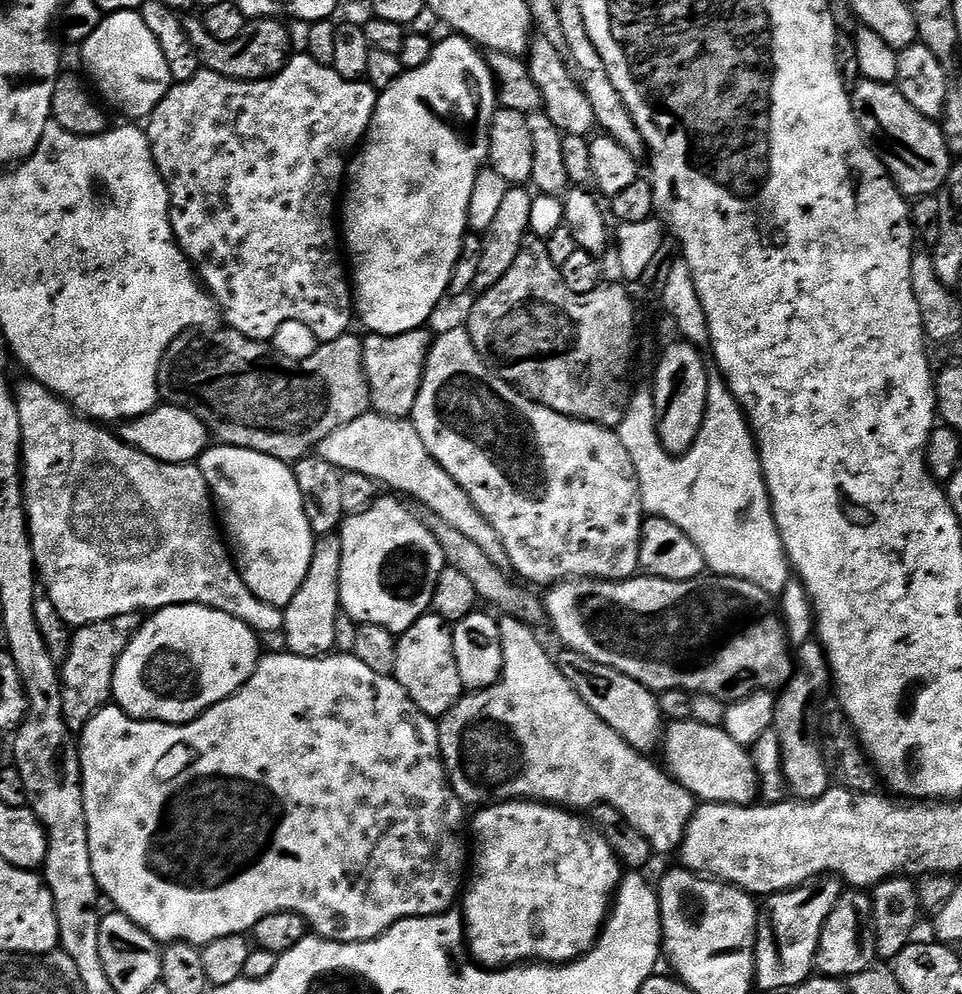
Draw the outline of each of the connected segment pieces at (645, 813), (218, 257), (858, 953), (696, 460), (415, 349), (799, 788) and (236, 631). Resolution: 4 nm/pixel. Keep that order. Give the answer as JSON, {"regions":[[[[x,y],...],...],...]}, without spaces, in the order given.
{"regions":[[[[501,615],[502,674],[494,686],[461,696],[458,703],[439,717],[440,742],[445,769],[454,794],[472,810],[506,800],[535,800],[569,810],[591,810],[595,804],[609,804],[650,842],[653,853],[675,853],[684,841],[688,823],[698,807],[695,796],[673,780],[659,763],[634,750],[566,682],[559,663],[544,649],[531,624]]],[[[296,54],[279,74],[268,80],[231,80],[207,70],[196,72],[189,80],[173,83],[166,98],[162,98],[151,116],[147,117],[146,131],[152,147],[152,157],[170,194],[170,226],[176,245],[196,269],[201,284],[208,289],[217,309],[222,313],[222,320],[228,323],[225,325],[231,331],[240,332],[251,340],[268,342],[278,326],[282,326],[282,322],[306,322],[306,326],[310,326],[310,330],[314,330],[314,334],[323,342],[343,336],[351,329],[348,327],[352,320],[354,324],[354,293],[342,259],[338,220],[334,213],[338,208],[337,197],[341,195],[346,180],[349,159],[368,133],[377,99],[377,89],[364,80],[347,80],[331,66],[314,62],[314,58],[307,54]]],[[[864,890],[841,891],[818,938],[815,971],[822,976],[851,978],[854,974],[862,974],[862,970],[873,967],[875,951],[876,939],[872,933],[872,902],[869,893]]],[[[712,366],[708,370],[708,397],[706,398],[706,414],[702,426],[696,435],[694,446],[690,446],[690,450],[685,452],[683,456],[672,456],[660,445],[660,435],[656,433],[657,422],[656,409],[652,407],[652,398],[647,387],[640,388],[631,393],[628,401],[628,409],[622,418],[619,426],[619,434],[622,438],[622,446],[626,446],[626,454],[630,454],[630,462],[634,462],[634,470],[636,477],[640,483],[640,501],[644,504],[644,511],[648,516],[657,516],[658,518],[666,518],[666,522],[674,522],[674,526],[678,526],[678,530],[682,530],[682,534],[686,534],[686,538],[690,538],[690,542],[694,542],[694,546],[698,546],[698,550],[702,550],[702,558],[709,573],[718,576],[733,576],[739,580],[746,582],[754,582],[754,586],[758,586],[762,590],[773,594],[783,593],[784,587],[788,585],[790,579],[790,565],[788,556],[784,553],[782,546],[782,538],[778,530],[774,518],[772,517],[772,499],[768,496],[768,487],[764,481],[764,471],[762,470],[762,462],[760,455],[756,449],[756,439],[752,436],[752,427],[748,424],[748,418],[744,414],[744,409],[740,406],[740,401],[736,395],[728,388],[728,383],[724,380],[724,375],[720,369]]],[[[415,328],[397,336],[368,334],[363,337],[362,362],[366,382],[370,386],[372,408],[381,416],[411,417],[414,402],[418,402],[418,390],[422,386],[428,351],[432,349],[433,333]]],[[[815,639],[799,645],[794,652],[794,667],[788,683],[779,689],[776,696],[776,709],[772,719],[774,731],[780,743],[780,765],[782,774],[789,789],[797,792],[801,800],[816,800],[821,790],[830,784],[828,765],[824,762],[823,753],[810,737],[804,733],[804,723],[808,720],[808,707],[812,704],[816,692],[824,692],[833,683],[834,677],[829,669],[825,653]]],[[[171,604],[151,613],[141,623],[136,637],[126,646],[114,670],[112,700],[135,720],[157,720],[163,724],[188,724],[218,702],[230,698],[254,674],[262,655],[261,637],[242,618],[201,604]]]]}

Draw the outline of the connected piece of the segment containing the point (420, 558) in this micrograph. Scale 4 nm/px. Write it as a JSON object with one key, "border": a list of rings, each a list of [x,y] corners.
{"border":[[[392,494],[384,495],[372,503],[370,510],[357,516],[345,515],[344,522],[338,529],[342,542],[340,606],[343,615],[351,618],[358,626],[382,626],[382,630],[399,634],[410,630],[410,626],[414,626],[418,618],[429,615],[434,586],[438,586],[438,574],[442,574],[446,561],[442,546],[438,546],[438,538],[434,538],[434,534],[424,525],[423,519],[419,515],[415,516],[403,504],[403,499]]]}

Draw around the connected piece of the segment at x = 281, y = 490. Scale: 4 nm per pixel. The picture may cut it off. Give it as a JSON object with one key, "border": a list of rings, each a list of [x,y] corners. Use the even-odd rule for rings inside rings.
{"border":[[[219,442],[200,455],[198,467],[206,478],[234,563],[246,586],[262,602],[287,608],[306,579],[316,545],[310,522],[306,522],[306,510],[302,510],[295,471],[285,461],[270,458],[270,454]]]}

